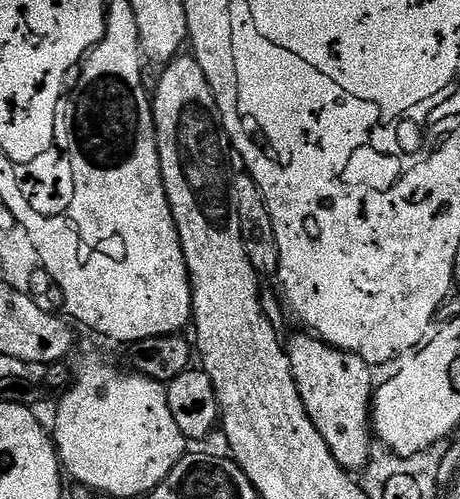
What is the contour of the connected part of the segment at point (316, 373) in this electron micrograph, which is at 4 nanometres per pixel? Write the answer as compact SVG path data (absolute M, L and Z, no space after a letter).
M304 334L287 343L299 397L315 429L319 429L323 441L327 441L335 461L346 469L362 469L368 465L375 451L375 432L371 422L374 368L355 353L340 351L312 334Z

